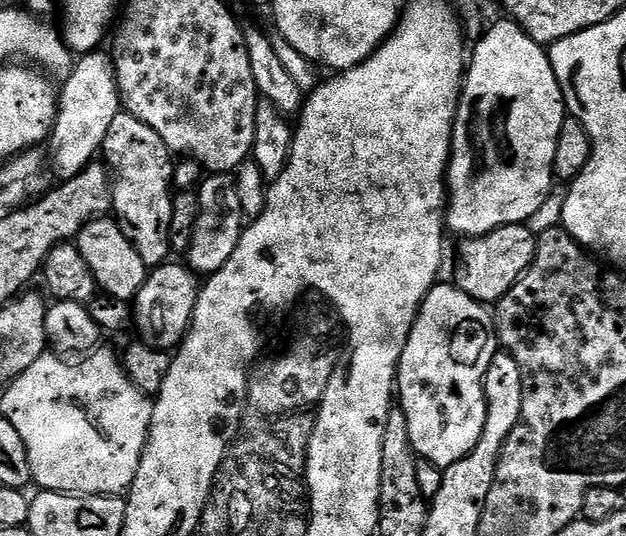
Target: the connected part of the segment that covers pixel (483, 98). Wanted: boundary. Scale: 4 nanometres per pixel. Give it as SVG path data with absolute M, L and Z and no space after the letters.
M508 17L503 18L485 33L484 37L477 43L473 55L471 52L465 79L461 84L460 101L456 107L455 121L452 125L452 151L446 176L445 226L451 234L452 232L458 233L460 237L476 238L508 224L525 224L543 207L550 195L552 183L554 184L553 163L557 153L558 137L561 136L562 125L568 118L565 97L567 94L565 88L560 84L560 79L554 73L553 66L550 65L547 48L529 37L516 20Z

